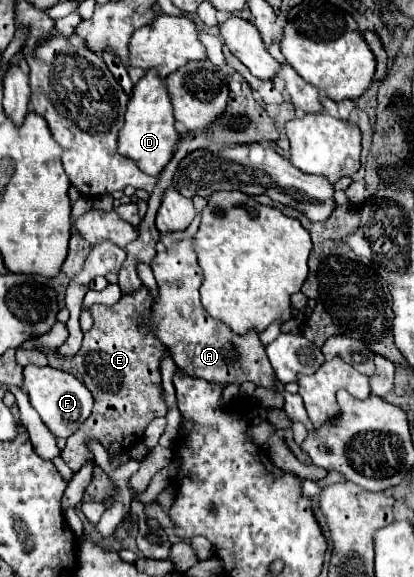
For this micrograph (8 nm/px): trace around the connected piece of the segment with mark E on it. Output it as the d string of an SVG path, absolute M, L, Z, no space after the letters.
M146 288L122 296L114 306L94 304L90 308L94 326L84 334L82 348L76 352L76 356L54 360L54 350L42 348L50 360L50 366L74 374L94 396L94 410L90 418L68 438L68 444L62 450L62 458L72 472L78 472L82 464L92 458L92 452L86 448L88 438L100 440L110 454L118 454L142 438L150 420L166 416L168 412L160 384L160 356L164 352L164 344L150 332L140 332L140 324L144 324L150 316L150 308L152 298Z

